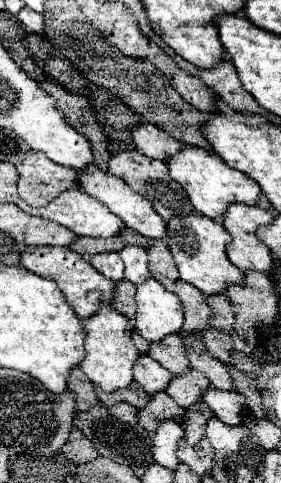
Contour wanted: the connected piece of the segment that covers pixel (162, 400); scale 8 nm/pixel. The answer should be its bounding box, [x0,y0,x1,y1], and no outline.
[138,392,186,432]

